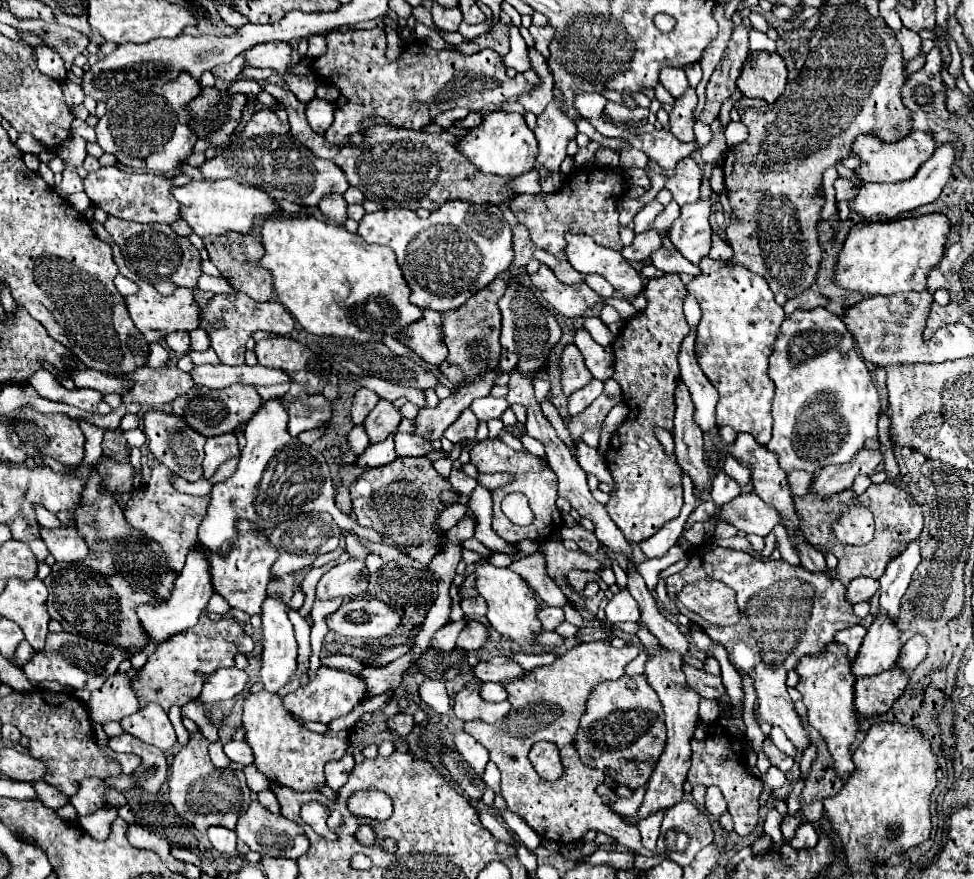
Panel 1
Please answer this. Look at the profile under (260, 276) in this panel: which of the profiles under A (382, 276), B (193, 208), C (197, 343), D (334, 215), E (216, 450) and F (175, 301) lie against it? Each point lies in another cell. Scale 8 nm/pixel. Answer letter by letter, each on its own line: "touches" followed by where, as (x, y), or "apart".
A: touches (265, 269)
B: touches (226, 232)
C: apart
D: apart
E: apart
F: apart

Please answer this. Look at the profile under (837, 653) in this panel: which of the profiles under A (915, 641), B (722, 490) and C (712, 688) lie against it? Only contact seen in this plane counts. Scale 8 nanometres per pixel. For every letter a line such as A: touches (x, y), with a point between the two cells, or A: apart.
A: apart
B: apart
C: apart

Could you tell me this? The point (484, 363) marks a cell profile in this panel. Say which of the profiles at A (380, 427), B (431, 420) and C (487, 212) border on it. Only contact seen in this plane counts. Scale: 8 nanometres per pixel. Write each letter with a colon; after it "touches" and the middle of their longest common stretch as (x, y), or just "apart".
A: apart
B: touches (478, 378)
C: touches (473, 295)

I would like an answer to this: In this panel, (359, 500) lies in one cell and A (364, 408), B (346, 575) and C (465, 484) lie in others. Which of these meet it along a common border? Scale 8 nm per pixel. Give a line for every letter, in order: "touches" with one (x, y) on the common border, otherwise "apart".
A: apart
B: apart
C: touches (450, 483)

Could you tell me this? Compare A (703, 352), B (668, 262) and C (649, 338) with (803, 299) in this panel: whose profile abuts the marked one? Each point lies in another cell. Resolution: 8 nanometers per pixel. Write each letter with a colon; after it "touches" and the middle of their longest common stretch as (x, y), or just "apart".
A: touches (784, 311)
B: apart
C: apart

